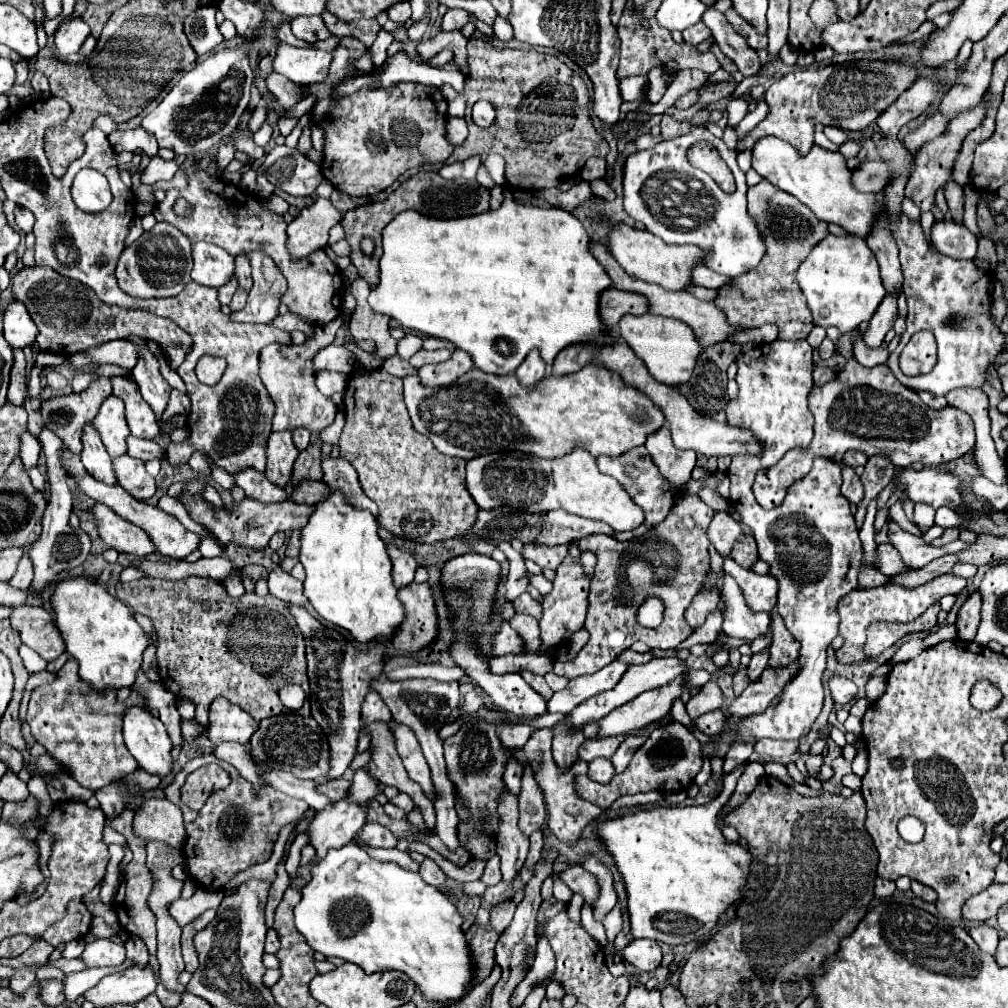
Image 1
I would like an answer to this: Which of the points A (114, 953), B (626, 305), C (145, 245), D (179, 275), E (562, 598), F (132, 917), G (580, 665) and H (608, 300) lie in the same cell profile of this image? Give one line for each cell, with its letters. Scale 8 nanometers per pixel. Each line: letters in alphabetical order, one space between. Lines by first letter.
A
B H
C D
E
F
G

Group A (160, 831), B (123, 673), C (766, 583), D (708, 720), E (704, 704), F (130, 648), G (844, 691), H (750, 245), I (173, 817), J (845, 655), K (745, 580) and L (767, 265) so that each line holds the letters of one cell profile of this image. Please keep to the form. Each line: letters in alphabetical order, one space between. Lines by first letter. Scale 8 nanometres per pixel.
A I
B F
C K
D
E
G
H
J
L

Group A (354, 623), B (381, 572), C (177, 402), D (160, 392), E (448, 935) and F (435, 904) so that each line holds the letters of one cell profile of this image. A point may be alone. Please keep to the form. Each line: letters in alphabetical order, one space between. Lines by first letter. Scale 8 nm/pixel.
A B
C
D
E F

